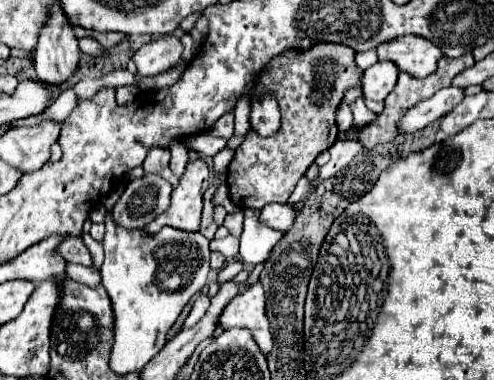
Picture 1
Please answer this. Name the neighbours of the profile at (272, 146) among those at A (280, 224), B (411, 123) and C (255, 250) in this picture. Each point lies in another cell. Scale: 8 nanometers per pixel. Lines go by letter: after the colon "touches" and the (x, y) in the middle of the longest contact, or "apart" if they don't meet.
A: touches (273, 202)
B: apart
C: touches (251, 208)

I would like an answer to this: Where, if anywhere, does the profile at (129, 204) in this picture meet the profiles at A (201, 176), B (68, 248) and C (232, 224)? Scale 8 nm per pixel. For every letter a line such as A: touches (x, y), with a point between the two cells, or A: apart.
A: touches (162, 211)
B: apart
C: apart

